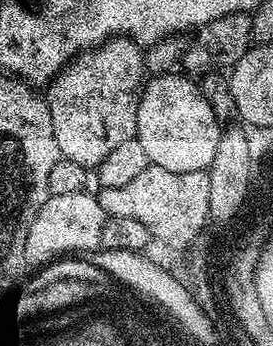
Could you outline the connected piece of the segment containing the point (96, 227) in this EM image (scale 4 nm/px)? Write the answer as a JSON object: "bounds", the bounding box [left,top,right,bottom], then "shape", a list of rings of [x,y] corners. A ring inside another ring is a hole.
{"bounds":[24,192,107,266],"shape":[[[93,192],[50,196],[28,227],[28,239],[24,243],[27,266],[46,266],[63,255],[86,255],[97,250],[102,243],[102,228],[107,216]]]}

